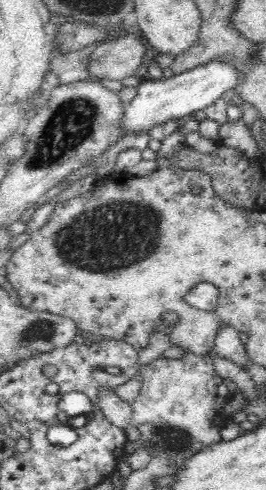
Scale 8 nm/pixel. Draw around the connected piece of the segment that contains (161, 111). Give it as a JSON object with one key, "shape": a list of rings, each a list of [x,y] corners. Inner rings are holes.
{"shape":[[[209,60],[183,74],[174,75],[169,79],[142,81],[138,93],[129,105],[121,121],[124,129],[123,137],[129,133],[145,131],[149,133],[155,125],[163,125],[169,121],[181,121],[191,117],[195,111],[204,111],[209,105],[215,104],[225,93],[234,90],[240,83],[240,73],[229,62]]]}

